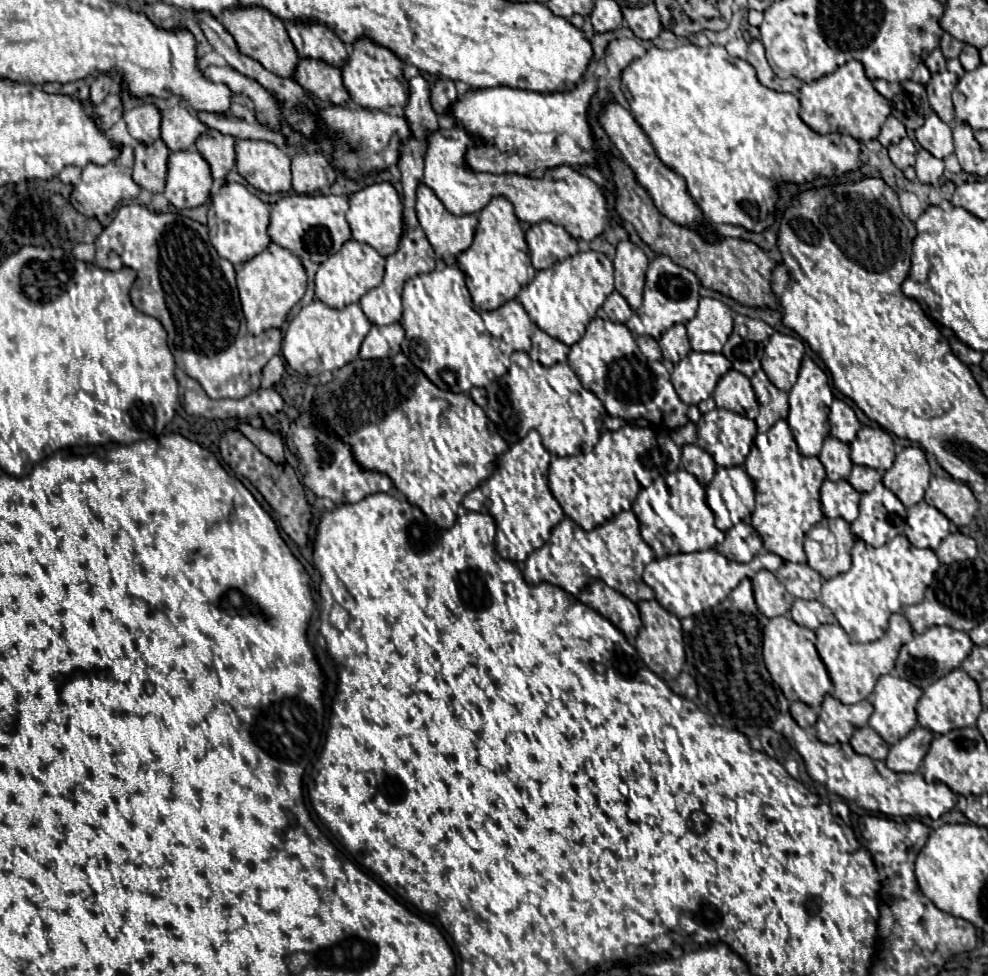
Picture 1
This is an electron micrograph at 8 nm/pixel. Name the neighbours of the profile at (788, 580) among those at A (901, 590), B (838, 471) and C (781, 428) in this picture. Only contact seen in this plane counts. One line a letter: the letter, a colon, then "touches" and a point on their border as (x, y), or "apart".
A: touches (820, 589)
B: apart
C: touches (795, 562)

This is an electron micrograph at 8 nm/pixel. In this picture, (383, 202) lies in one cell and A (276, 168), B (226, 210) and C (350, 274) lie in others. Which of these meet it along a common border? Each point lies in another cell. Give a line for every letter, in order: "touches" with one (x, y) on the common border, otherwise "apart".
A: apart
B: apart
C: touches (369, 246)

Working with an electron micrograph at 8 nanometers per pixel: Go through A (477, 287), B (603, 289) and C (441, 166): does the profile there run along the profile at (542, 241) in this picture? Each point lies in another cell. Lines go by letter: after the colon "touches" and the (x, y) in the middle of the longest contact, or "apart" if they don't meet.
A: touches (527, 252)
B: touches (560, 261)
C: touches (561, 226)

